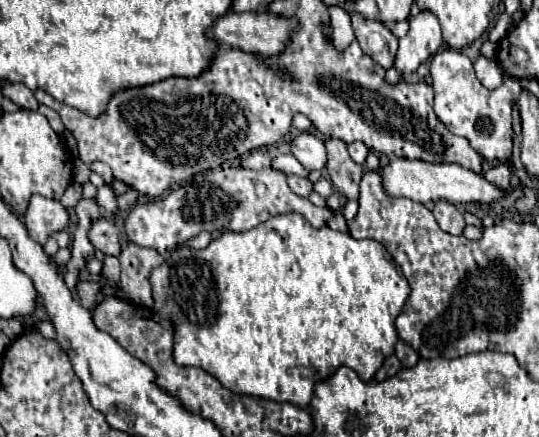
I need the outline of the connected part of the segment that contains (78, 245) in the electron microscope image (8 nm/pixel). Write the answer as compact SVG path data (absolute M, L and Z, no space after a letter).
M78 223L74 235L72 235L72 257L66 263L66 283L72 291L72 295L78 299L76 295L76 271L80 271L80 267L86 265L86 259L94 255L94 247L88 241L88 227L84 223Z

